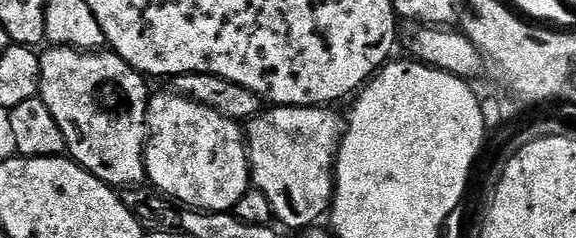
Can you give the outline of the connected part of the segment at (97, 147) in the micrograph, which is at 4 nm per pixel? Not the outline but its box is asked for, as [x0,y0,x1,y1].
[40,48,152,190]

